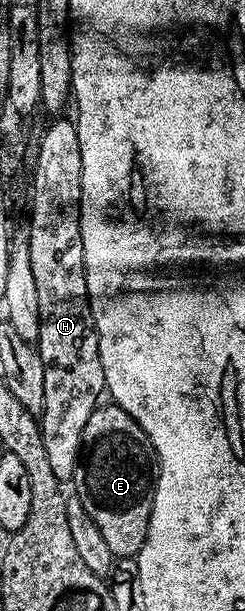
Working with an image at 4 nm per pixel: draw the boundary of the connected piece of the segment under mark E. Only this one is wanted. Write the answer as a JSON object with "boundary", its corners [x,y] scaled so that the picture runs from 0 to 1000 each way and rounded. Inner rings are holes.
{"boundary":[[[404,661],[343,697],[331,753],[343,764],[351,758],[351,789],[327,807],[359,843],[424,876],[469,913],[559,913],[604,876],[637,786],[637,748],[596,707],[486,663]]]}

